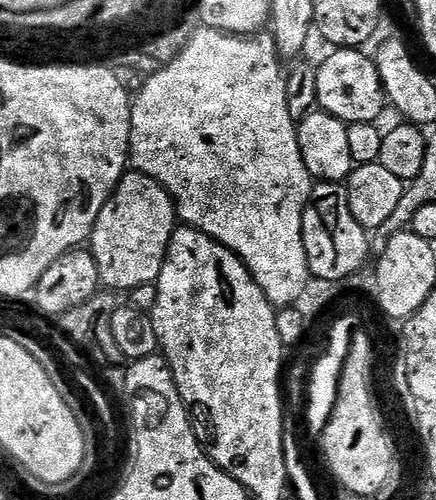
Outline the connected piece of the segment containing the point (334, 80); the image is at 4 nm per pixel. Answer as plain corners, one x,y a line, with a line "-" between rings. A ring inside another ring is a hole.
363,48
331,50
332,54
316,65
316,78
318,79
317,106
323,112
334,115
340,121
353,125
354,123
373,123
381,119
380,112
386,109
384,88
378,75
378,67
371,56
364,54

